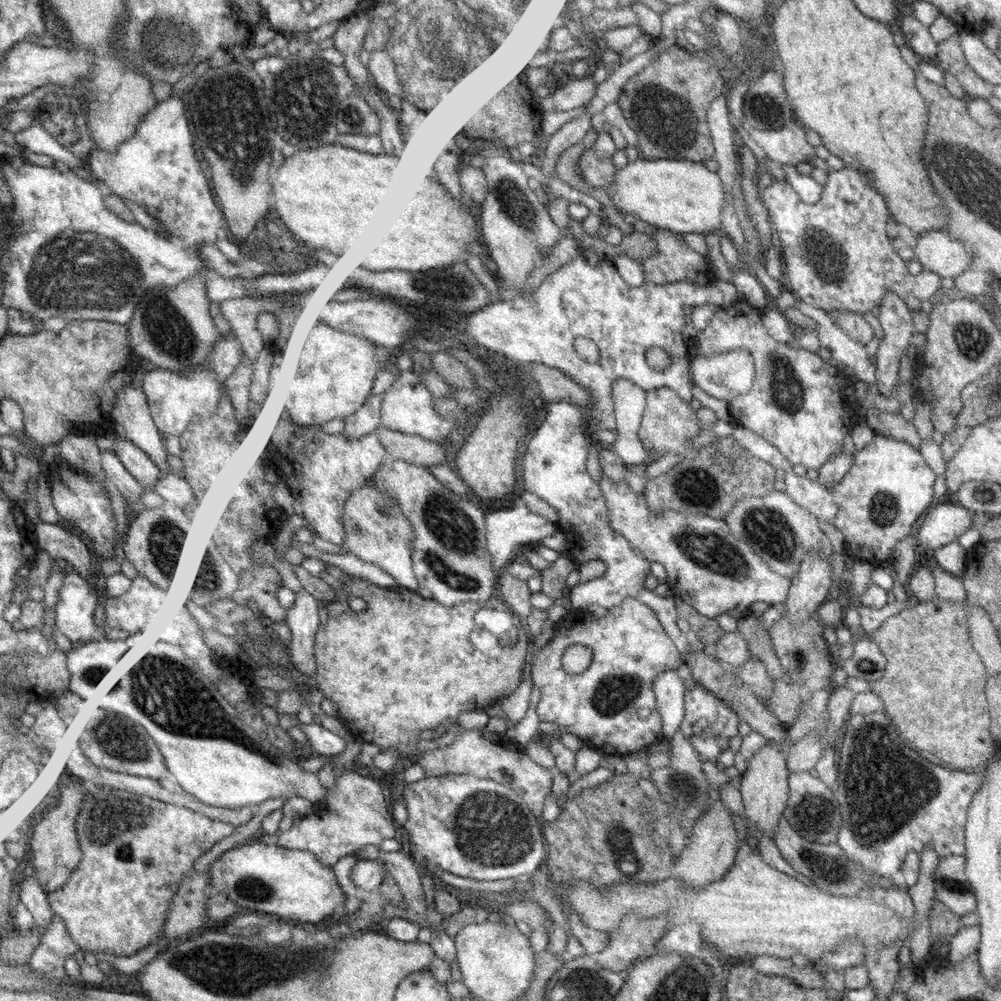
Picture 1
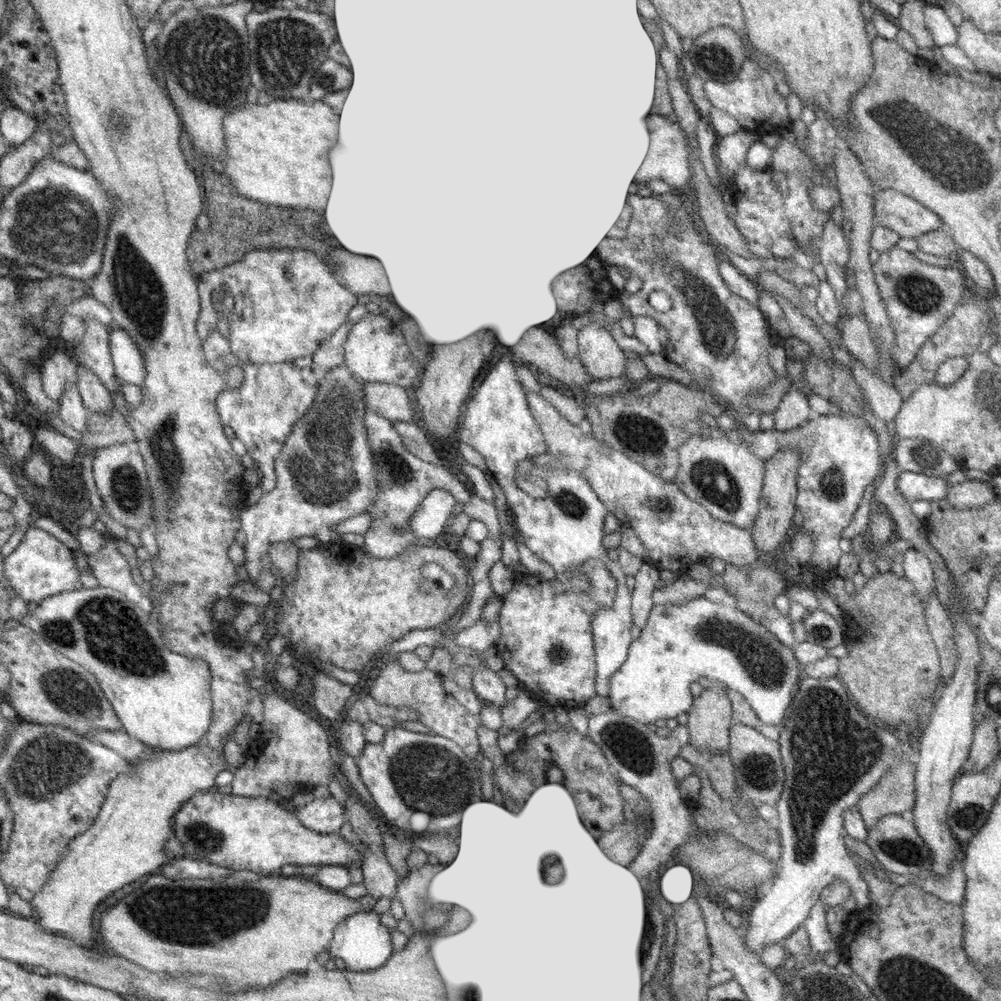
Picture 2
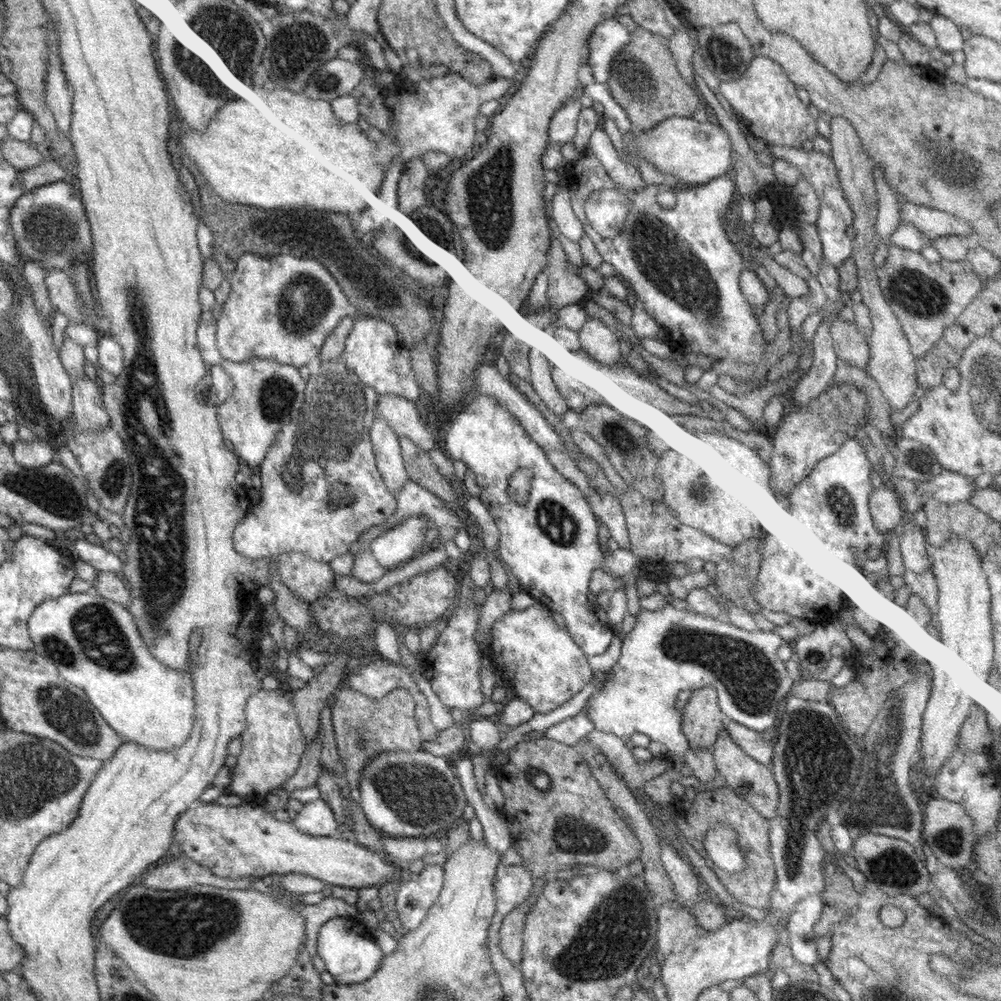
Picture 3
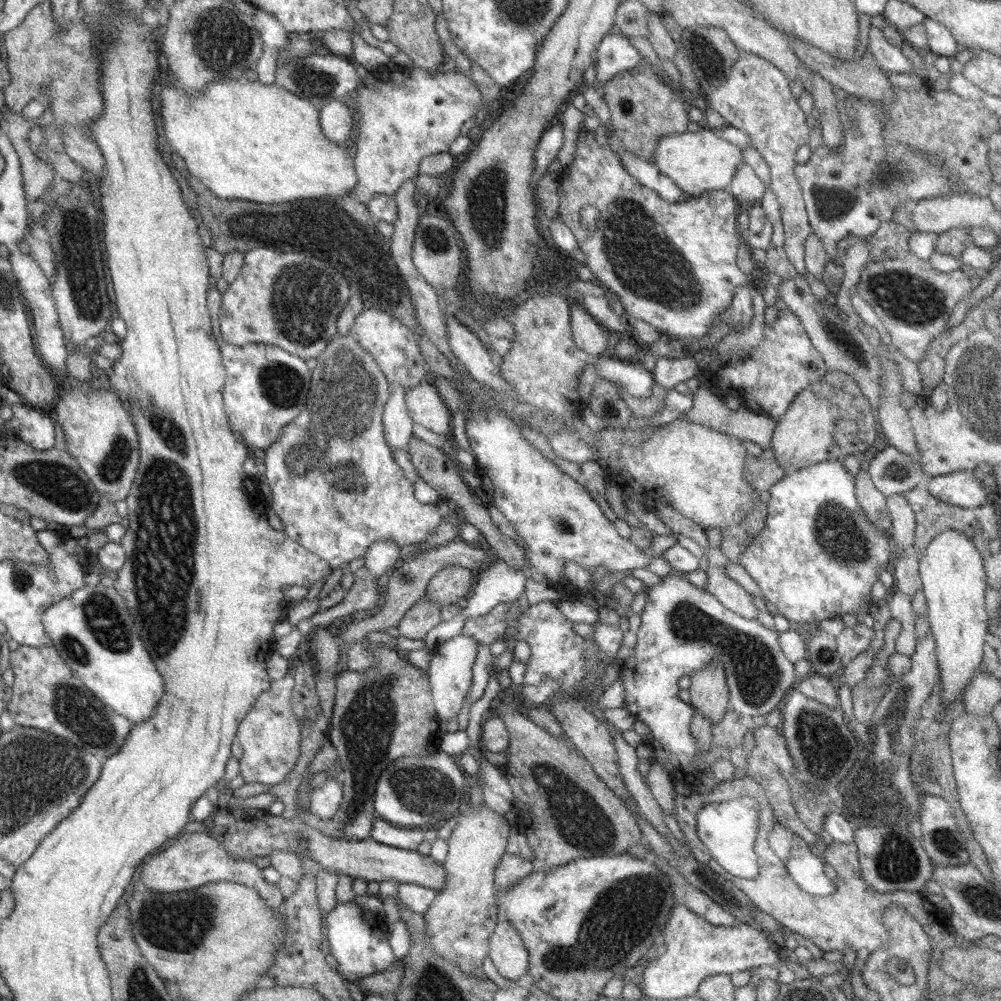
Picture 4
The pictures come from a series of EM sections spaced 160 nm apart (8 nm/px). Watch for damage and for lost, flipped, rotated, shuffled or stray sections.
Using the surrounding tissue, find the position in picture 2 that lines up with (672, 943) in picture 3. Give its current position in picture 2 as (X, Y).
(684, 932)

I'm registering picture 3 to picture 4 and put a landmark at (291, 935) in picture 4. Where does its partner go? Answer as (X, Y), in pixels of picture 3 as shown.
(284, 943)

